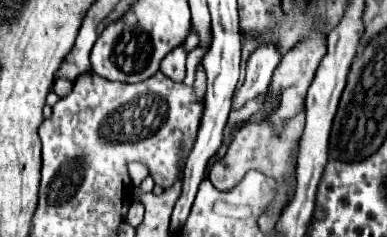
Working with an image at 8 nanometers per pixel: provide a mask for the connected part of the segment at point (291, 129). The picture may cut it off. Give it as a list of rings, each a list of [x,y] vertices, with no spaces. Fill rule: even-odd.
[[[302,109],[298,115],[294,115],[292,119],[288,119],[282,129],[274,131],[274,125],[272,121],[268,119],[262,119],[260,123],[248,123],[240,129],[240,133],[234,135],[226,155],[222,159],[218,159],[212,167],[210,167],[210,173],[208,173],[208,179],[212,181],[212,185],[220,191],[226,191],[226,189],[234,189],[242,179],[244,175],[250,171],[250,169],[256,169],[268,177],[274,177],[276,181],[286,181],[288,177],[294,175],[294,159],[296,159],[296,147],[298,147],[298,141],[300,141],[300,133],[304,131],[304,117],[306,117],[306,111]]]

